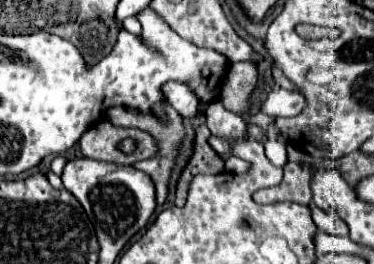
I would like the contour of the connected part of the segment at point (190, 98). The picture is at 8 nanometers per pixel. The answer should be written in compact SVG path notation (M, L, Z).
M167 82L163 94L181 116L195 116L199 98L193 94L193 90L189 90L189 86L185 86L183 82Z

